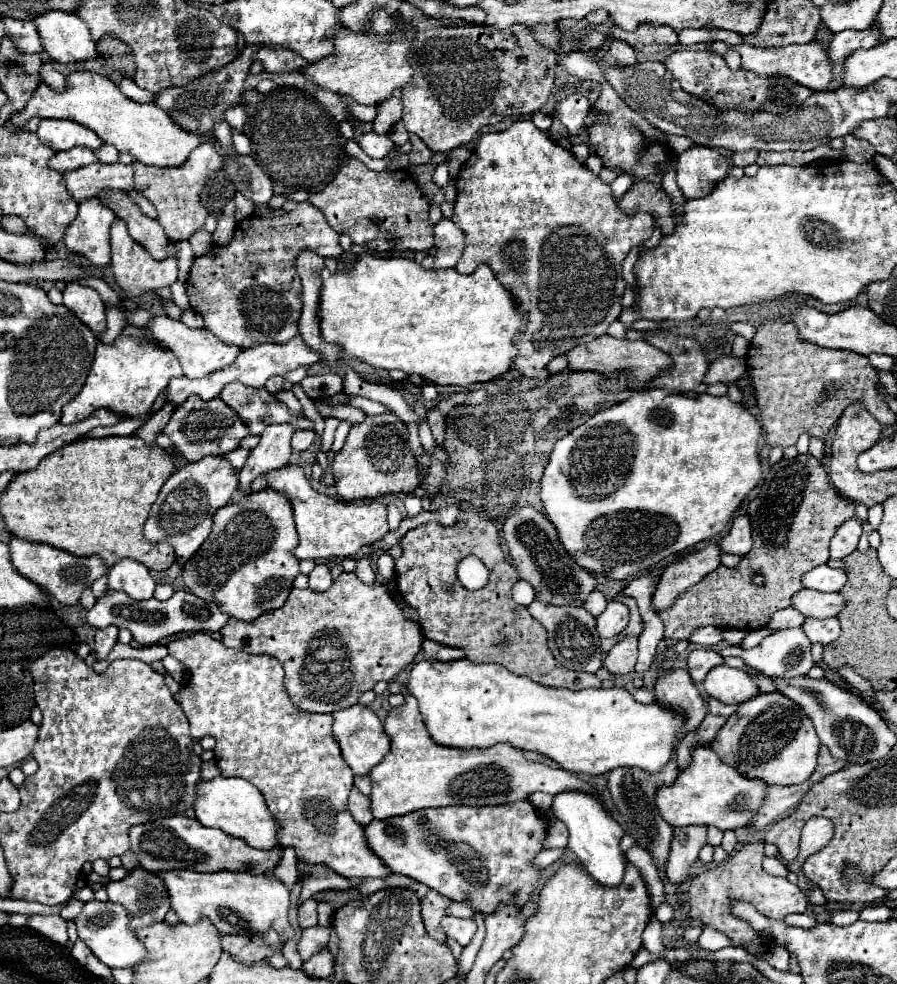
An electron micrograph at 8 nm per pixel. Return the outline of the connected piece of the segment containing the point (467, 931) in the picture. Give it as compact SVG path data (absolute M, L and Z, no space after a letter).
M443 917L441 919L441 929L447 937L455 939L459 945L467 945L475 931L477 931L477 925L473 919L459 919L459 917Z

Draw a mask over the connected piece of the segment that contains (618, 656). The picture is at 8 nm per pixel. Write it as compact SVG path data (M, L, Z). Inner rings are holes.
M623 637L623 639L619 639L613 645L613 649L609 651L609 655L605 657L603 665L615 675L633 673L635 659L637 659L637 645L639 645L639 637Z

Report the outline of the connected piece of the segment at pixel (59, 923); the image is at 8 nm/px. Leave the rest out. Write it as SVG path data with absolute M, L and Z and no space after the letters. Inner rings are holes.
M29 915L27 927L37 931L39 935L51 939L53 943L67 947L69 937L67 937L67 921L61 919L59 915Z

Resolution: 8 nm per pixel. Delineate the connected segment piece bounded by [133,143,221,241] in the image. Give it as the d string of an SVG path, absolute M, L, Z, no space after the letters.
M203 143L199 149L195 149L193 155L189 155L189 163L185 163L185 167L157 169L157 167L145 167L141 163L133 163L133 167L137 171L137 191L155 205L159 215L157 219L173 241L189 239L193 231L199 231L205 225L209 213L201 205L201 189L205 185L207 175L221 167L221 155L217 155L211 143Z

